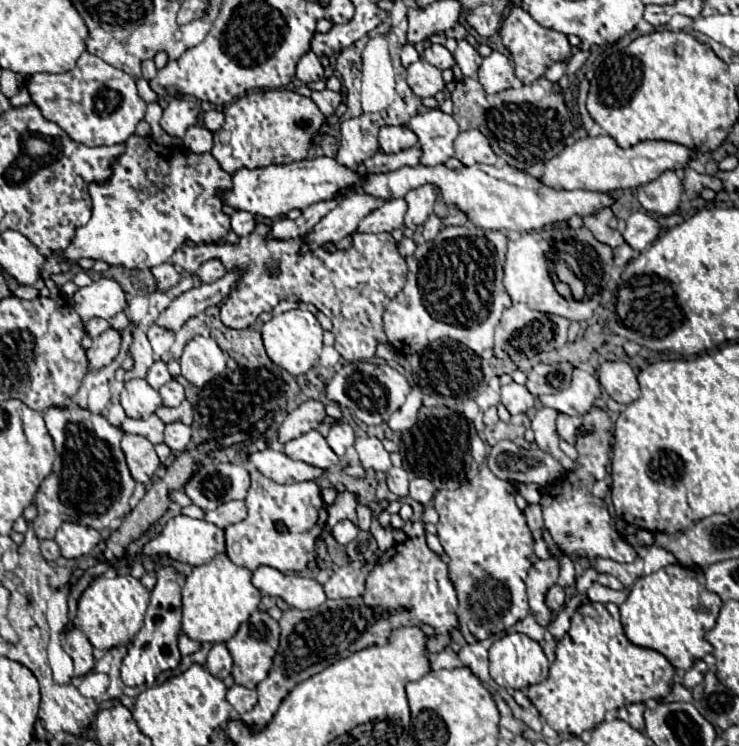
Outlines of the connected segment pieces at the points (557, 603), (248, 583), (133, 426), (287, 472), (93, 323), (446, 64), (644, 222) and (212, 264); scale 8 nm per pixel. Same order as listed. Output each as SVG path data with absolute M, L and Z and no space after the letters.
M554 584L554 586L548 590L548 594L546 594L546 604L548 604L548 608L550 608L552 612L560 612L560 610L564 608L564 602L566 602L564 590L562 590L558 584Z
M216 554L208 564L196 566L182 590L182 630L198 642L228 642L242 622L258 610L260 590L252 586L252 572L236 566L226 554Z
M152 414L150 418L146 420L132 420L132 418L126 418L122 422L122 428L124 432L130 432L130 434L140 434L144 438L148 438L152 444L162 444L164 442L164 422Z
M262 450L256 454L250 454L248 460L268 478L272 478L278 484L294 484L294 482L308 482L318 480L326 474L326 470L320 470L318 466L308 466L306 462L290 460L284 452L276 450Z
M92 318L88 324L86 324L86 330L88 330L88 336L90 338L96 338L100 334L104 334L104 330L110 328L110 322L104 320L104 318Z
M432 44L430 48L424 50L424 58L436 66L438 70L446 70L446 68L452 68L456 64L454 56L450 54L450 50L446 46L440 46L440 44Z
M634 212L626 222L624 240L638 252L646 250L660 234L660 224L646 212Z
M208 260L208 262L204 262L200 268L198 268L198 278L202 280L202 282L216 282L216 280L220 280L224 274L226 274L228 270L224 268L224 264L220 262L220 260Z

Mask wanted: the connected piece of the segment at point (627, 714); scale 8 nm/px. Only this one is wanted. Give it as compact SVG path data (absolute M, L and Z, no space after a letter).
M628 704L628 706L622 706L622 708L616 712L616 718L628 722L634 730L644 730L642 712L644 712L644 704Z

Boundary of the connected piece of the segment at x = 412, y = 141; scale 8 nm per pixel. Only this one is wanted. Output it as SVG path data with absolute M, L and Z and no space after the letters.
M382 126L378 134L378 142L382 152L392 154L392 152L400 152L416 146L418 138L408 126Z

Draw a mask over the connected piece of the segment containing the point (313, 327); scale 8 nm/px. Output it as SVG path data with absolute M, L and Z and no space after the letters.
M288 310L284 314L274 316L270 322L262 326L262 338L264 338L268 358L294 376L306 374L316 364L322 352L322 332L324 330L318 318L308 310Z

